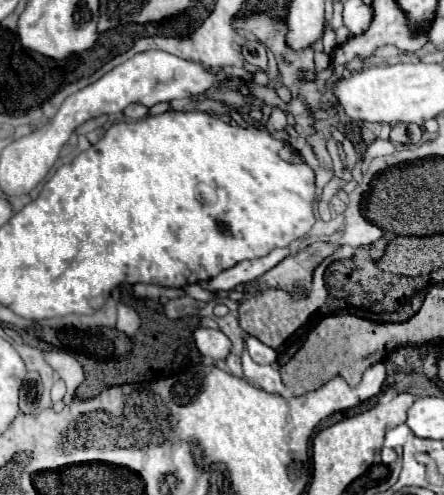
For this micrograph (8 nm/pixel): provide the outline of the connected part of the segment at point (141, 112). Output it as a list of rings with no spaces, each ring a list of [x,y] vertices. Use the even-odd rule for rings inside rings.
[[[131,104],[131,106],[127,106],[123,110],[123,114],[129,116],[129,118],[133,118],[133,120],[139,120],[139,118],[145,118],[149,114],[149,108],[145,108],[143,104]]]

